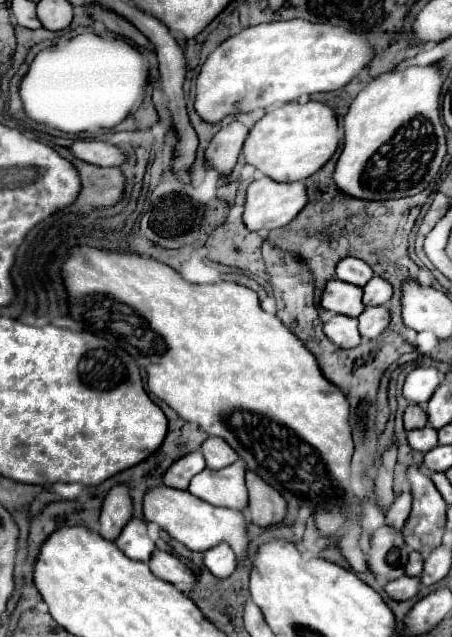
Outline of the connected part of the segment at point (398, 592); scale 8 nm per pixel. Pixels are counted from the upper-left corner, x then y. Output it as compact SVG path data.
M398 577L396 581L390 581L384 585L384 593L394 599L394 601L406 601L410 597L414 597L420 589L420 579L418 577Z

